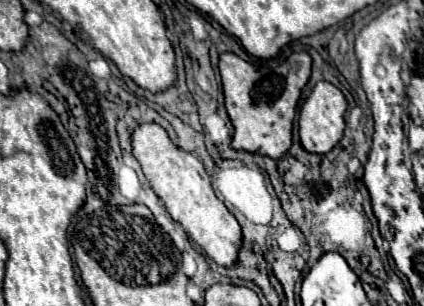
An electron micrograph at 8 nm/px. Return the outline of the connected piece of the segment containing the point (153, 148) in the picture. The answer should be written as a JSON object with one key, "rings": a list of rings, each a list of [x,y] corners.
{"rings":[[[140,123],[136,129],[132,129],[130,143],[132,155],[142,165],[152,191],[162,199],[170,217],[178,221],[194,239],[194,243],[198,243],[218,265],[234,265],[242,241],[240,225],[226,209],[226,205],[214,195],[210,175],[206,173],[202,161],[192,153],[176,147],[164,127],[160,127],[158,123]]]}

